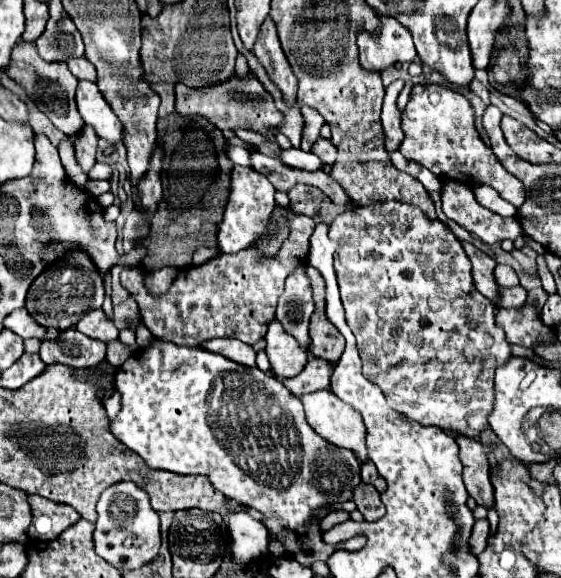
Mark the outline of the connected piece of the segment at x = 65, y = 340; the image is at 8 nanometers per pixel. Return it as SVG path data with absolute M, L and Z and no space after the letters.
M76 329L62 331L54 341L44 341L40 359L44 363L70 363L72 367L92 367L106 357L106 343L86 337Z

